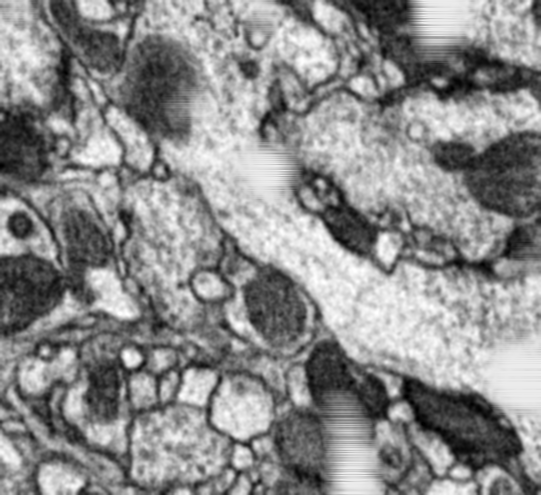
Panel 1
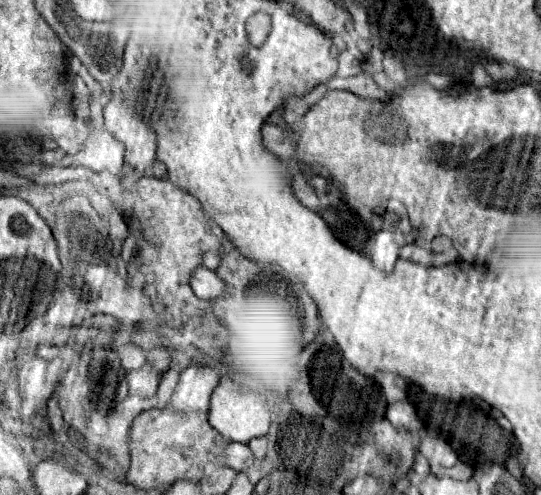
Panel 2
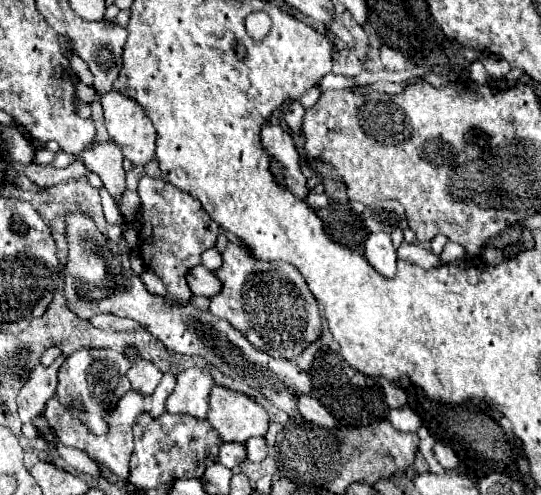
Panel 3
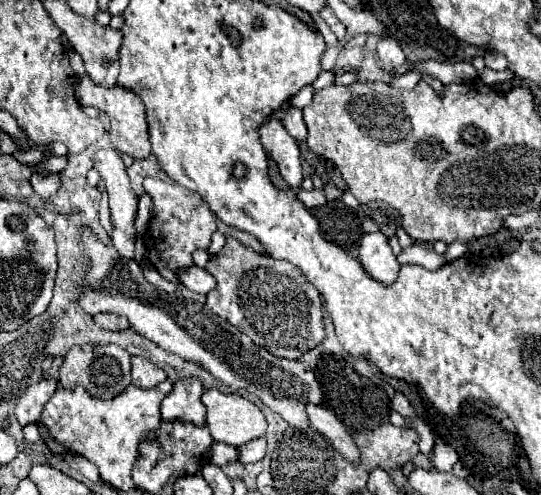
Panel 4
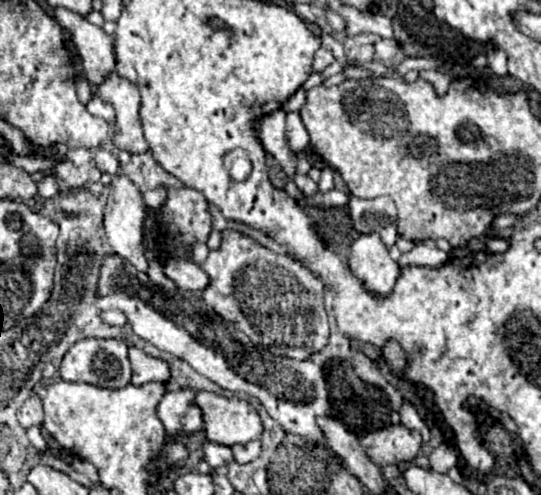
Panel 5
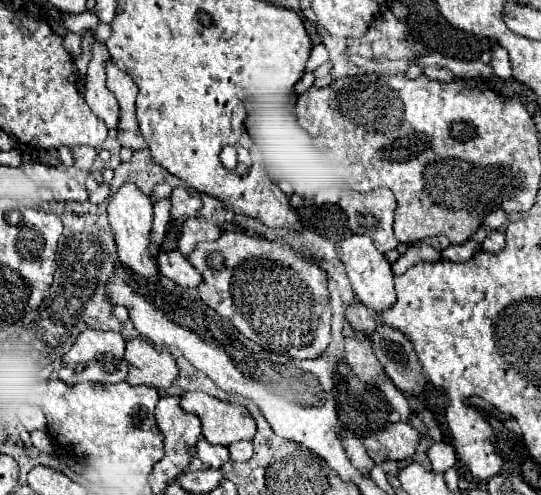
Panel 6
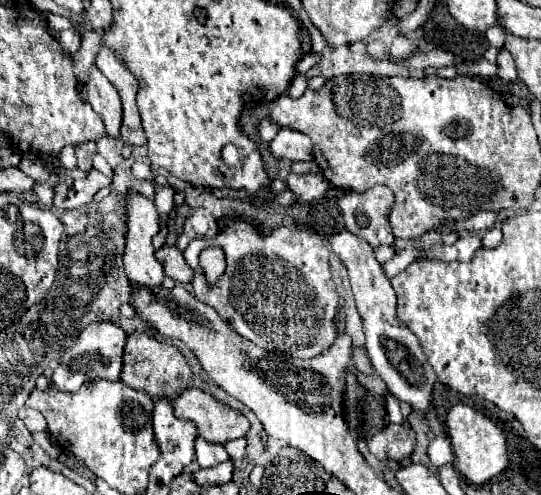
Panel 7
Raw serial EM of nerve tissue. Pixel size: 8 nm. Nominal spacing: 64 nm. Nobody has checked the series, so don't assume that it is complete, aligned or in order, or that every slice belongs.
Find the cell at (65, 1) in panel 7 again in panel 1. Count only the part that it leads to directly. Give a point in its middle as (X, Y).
(93, 8)

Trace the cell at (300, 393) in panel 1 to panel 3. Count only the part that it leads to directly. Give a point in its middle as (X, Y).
(311, 410)

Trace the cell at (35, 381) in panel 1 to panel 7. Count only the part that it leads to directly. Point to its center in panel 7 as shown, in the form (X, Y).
(32, 419)

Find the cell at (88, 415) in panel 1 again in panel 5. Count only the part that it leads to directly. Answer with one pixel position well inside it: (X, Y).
(103, 363)

